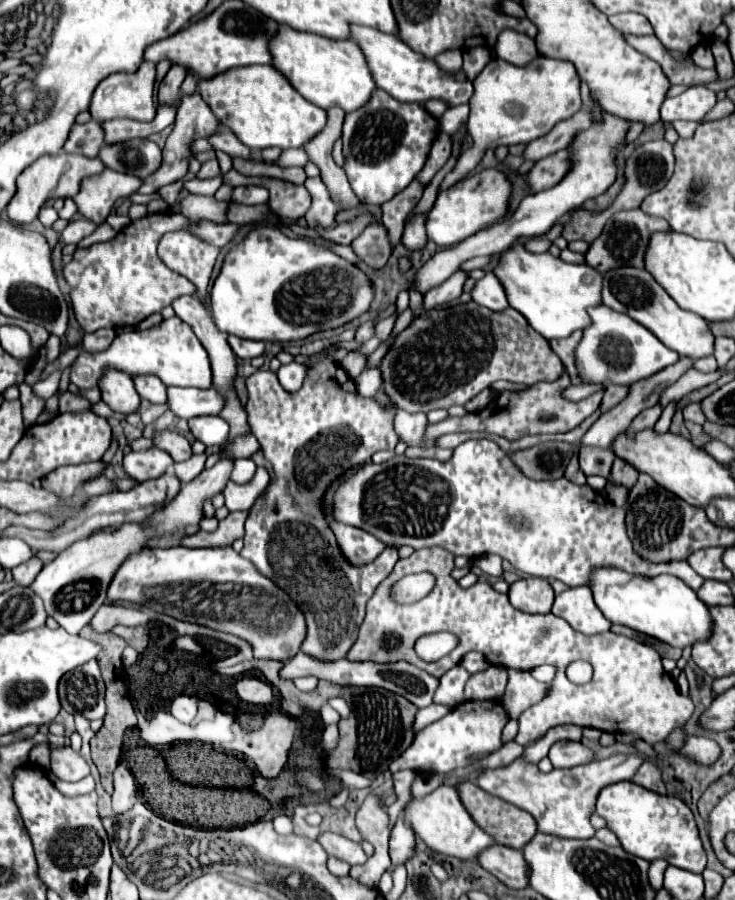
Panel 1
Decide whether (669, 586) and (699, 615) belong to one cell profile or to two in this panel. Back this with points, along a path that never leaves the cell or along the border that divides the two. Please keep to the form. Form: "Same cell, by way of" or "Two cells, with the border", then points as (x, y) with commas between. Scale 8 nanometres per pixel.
Same cell, by way of (686, 600)

